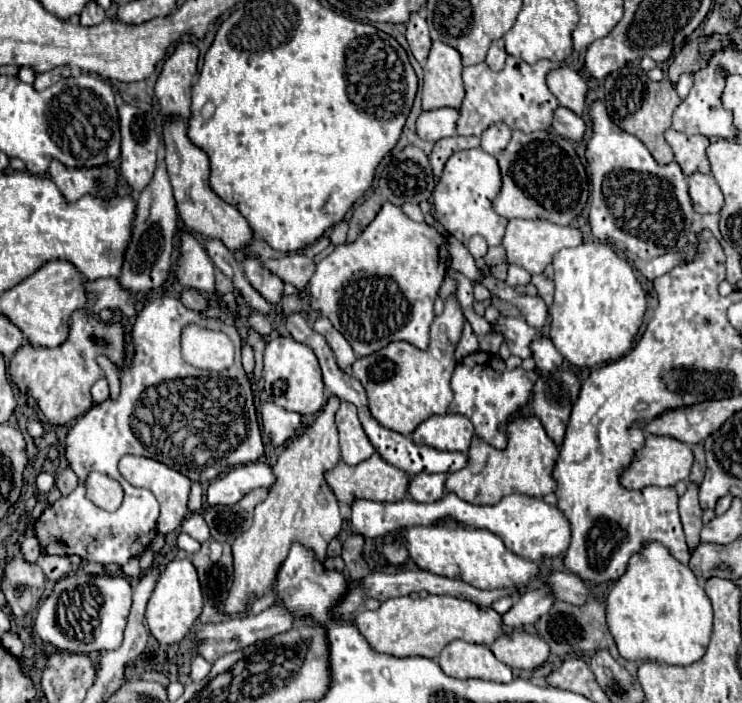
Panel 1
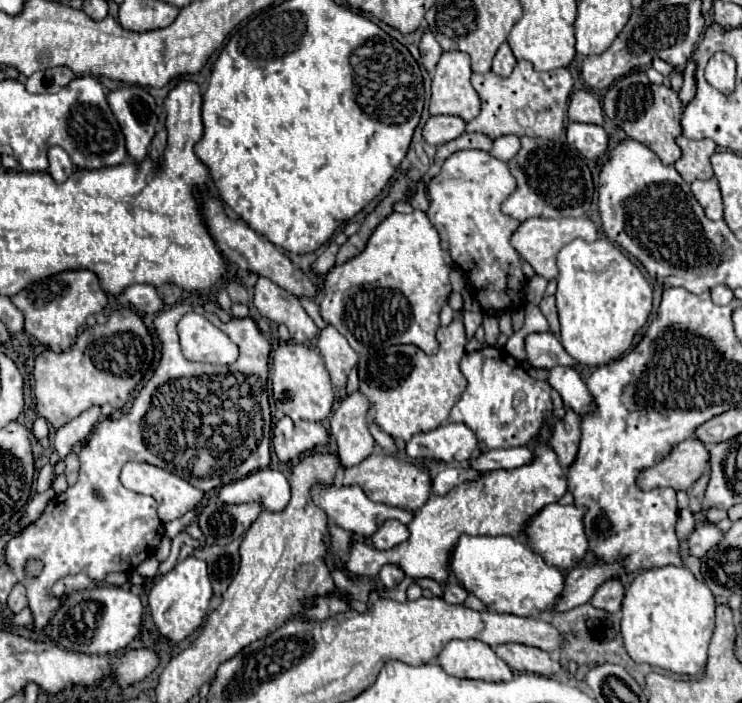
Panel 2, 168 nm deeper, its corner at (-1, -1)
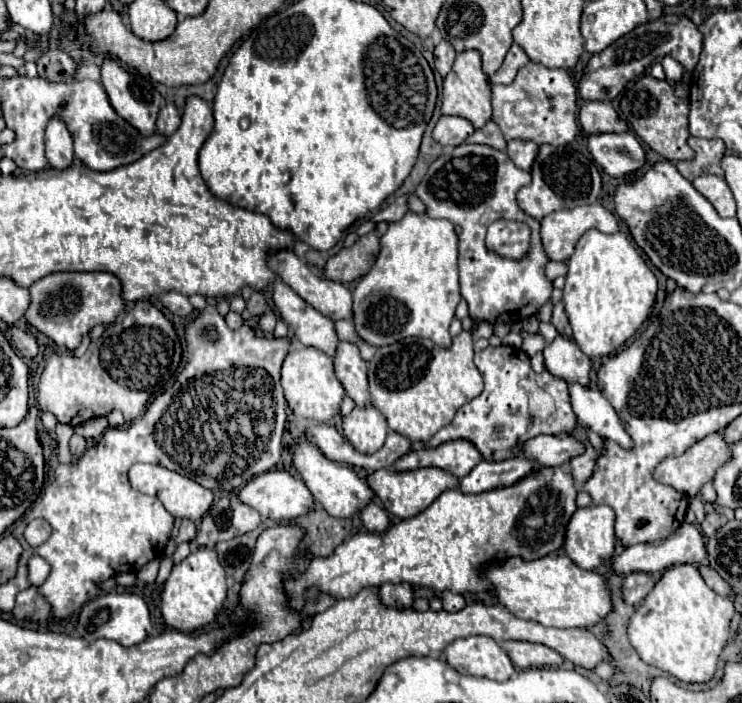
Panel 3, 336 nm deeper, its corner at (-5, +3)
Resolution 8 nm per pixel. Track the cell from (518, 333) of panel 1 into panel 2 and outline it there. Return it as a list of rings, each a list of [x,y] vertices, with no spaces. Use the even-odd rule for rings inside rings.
[[[552,332],[530,334],[526,338],[526,354],[534,368],[550,370],[554,366],[576,366],[576,360],[566,354],[564,346]]]

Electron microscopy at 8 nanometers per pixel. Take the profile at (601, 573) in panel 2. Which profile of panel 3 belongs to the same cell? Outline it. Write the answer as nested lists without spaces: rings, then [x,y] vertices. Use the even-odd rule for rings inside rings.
[[[684,522],[674,534],[670,534],[666,540],[658,542],[646,542],[646,544],[634,544],[626,546],[618,556],[612,558],[612,572],[614,574],[630,574],[630,572],[646,572],[646,574],[660,574],[670,566],[676,564],[692,564],[698,566],[706,560],[706,542],[704,534],[700,532],[698,526]]]

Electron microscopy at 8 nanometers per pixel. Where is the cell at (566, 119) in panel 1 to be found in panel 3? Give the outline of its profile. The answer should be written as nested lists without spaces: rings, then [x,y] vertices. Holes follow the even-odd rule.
[[[602,132],[588,136],[592,158],[614,178],[630,178],[644,166],[644,150],[630,132]]]

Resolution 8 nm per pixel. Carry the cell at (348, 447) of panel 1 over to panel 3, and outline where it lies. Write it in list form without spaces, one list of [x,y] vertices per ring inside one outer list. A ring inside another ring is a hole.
[[[366,404],[364,408],[354,406],[354,410],[342,418],[342,432],[356,452],[372,454],[384,444],[388,422],[372,404]]]

